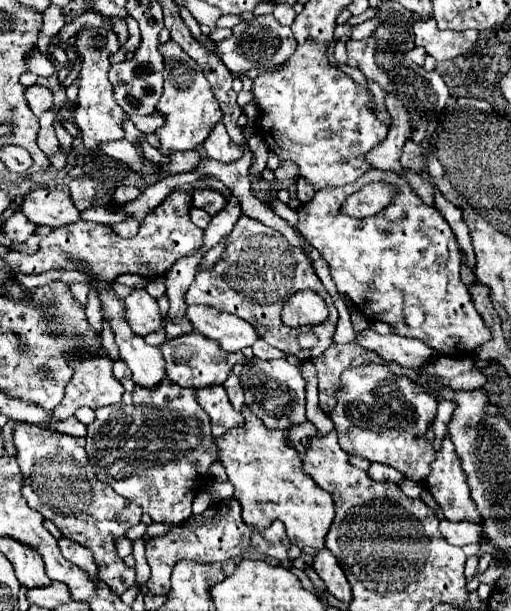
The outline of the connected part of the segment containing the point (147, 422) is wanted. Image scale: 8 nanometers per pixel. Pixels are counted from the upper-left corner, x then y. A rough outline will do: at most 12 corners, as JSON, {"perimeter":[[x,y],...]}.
{"perimeter":[[195,391],[95,411],[87,457],[153,521],[183,523],[217,459]]}

